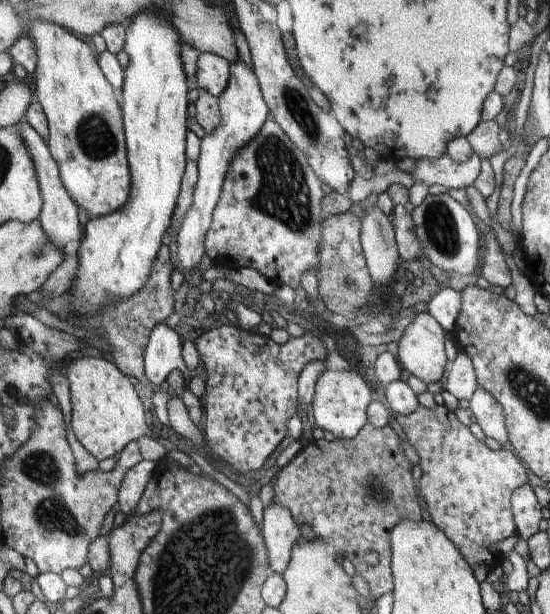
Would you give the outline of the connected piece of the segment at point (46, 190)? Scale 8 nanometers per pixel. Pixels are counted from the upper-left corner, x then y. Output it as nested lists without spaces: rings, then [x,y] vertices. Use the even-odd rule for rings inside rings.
[[[22,120],[17,127],[19,127],[21,141],[27,147],[29,157],[33,161],[37,183],[39,183],[39,191],[41,191],[41,197],[43,197],[43,207],[40,218],[38,219],[39,224],[43,231],[45,231],[45,235],[49,237],[49,241],[57,249],[63,249],[67,243],[73,243],[73,241],[80,241],[82,239],[83,233],[81,232],[81,225],[79,225],[78,205],[71,199],[71,196],[67,193],[61,181],[61,177],[59,177],[58,167],[50,154],[48,144],[39,137],[39,134],[26,120]]]

